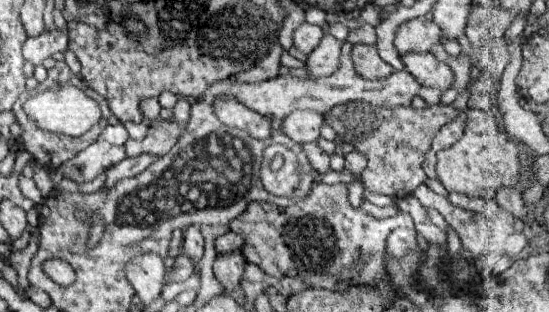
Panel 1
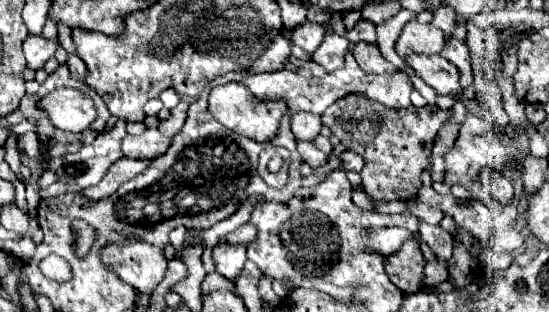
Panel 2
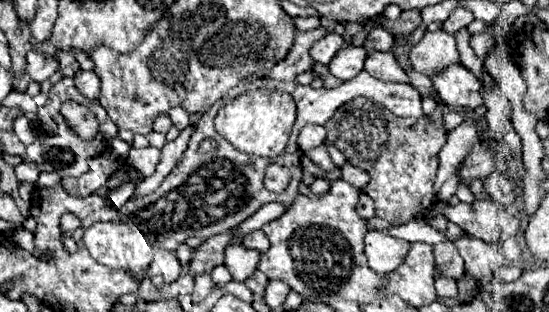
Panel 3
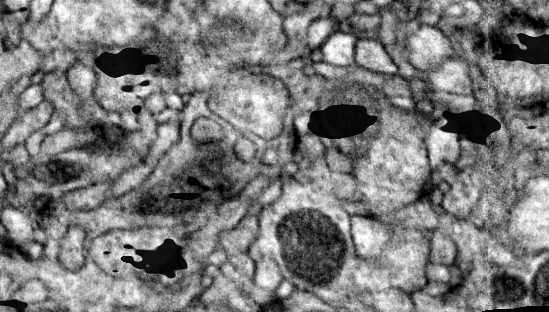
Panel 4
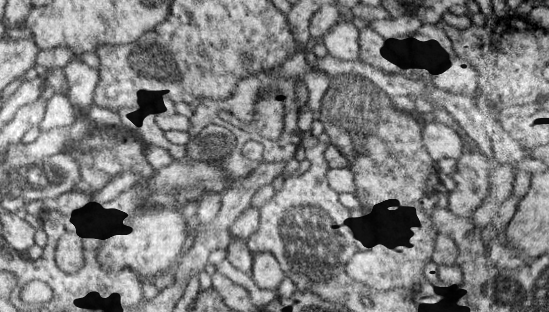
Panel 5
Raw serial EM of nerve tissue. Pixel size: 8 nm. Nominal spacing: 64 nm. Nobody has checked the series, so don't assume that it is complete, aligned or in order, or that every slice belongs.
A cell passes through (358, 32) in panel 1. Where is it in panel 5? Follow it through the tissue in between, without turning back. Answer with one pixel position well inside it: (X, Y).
(362, 12)

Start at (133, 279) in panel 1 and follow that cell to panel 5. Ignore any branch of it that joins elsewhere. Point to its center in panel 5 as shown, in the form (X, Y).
(150, 243)

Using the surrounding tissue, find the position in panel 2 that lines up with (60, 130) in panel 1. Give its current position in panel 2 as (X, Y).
(60, 130)

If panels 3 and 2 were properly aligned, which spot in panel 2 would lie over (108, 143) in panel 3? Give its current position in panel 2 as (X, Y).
(99, 129)

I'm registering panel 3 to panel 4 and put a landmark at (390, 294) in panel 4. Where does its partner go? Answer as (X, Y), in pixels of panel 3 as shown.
(399, 307)

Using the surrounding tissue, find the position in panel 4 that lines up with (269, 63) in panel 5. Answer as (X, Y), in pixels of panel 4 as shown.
(266, 62)

